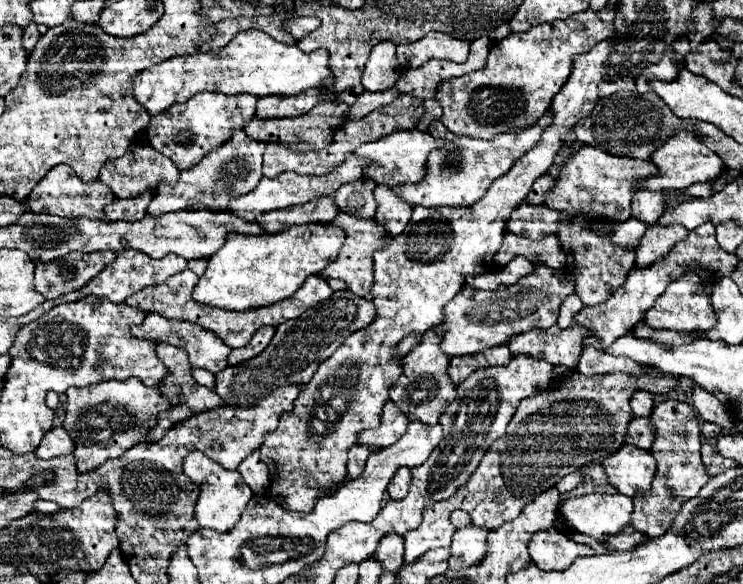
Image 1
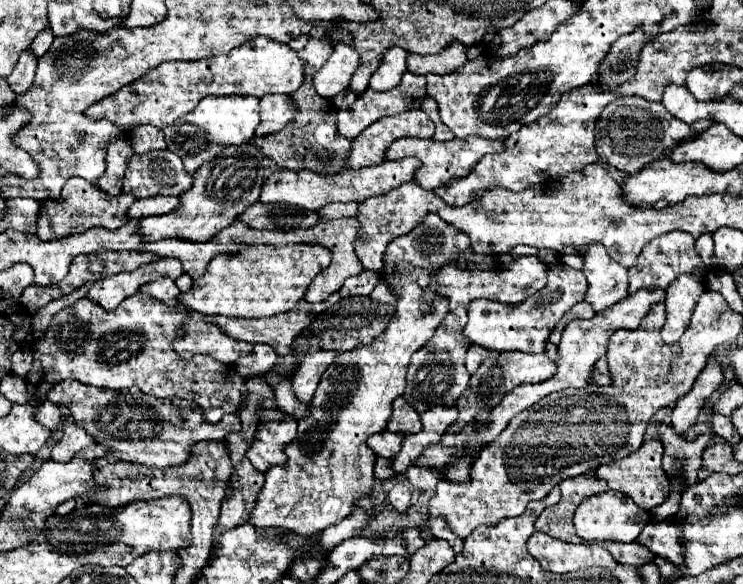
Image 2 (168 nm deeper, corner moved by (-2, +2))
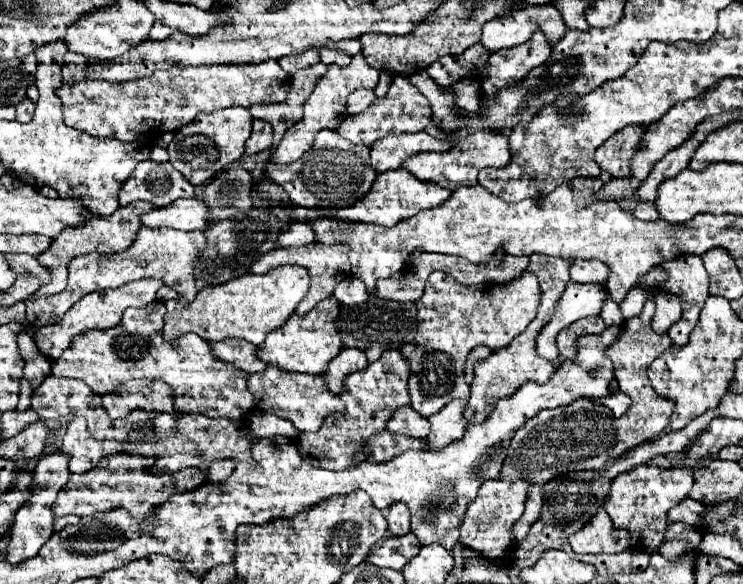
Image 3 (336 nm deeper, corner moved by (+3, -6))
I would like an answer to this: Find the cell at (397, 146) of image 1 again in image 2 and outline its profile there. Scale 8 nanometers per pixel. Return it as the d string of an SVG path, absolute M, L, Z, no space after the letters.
M400 138L396 140L388 152L386 152L386 160L400 160L406 156L414 156L422 162L422 168L416 172L416 184L420 184L422 188L428 190L438 190L440 186L448 186L452 180L456 178L464 178L472 172L472 168L476 166L476 162L480 162L482 156L486 154L494 154L504 150L504 140L488 140L488 138L464 138L464 140L448 140L448 142L438 142L432 138Z

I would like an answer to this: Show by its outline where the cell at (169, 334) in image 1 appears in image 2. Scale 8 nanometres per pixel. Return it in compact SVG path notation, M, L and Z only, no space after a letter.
M200 316L190 318L184 330L186 334L174 342L174 348L182 358L204 354L222 364L234 364L240 356L252 352L252 344L230 338L218 324L206 322Z

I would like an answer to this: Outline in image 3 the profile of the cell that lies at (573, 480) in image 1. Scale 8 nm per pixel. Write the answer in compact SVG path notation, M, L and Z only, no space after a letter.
M641 464L611 480L611 490L605 498L605 510L615 528L625 528L631 534L631 550L655 552L663 542L663 530L667 530L667 510L677 506L691 490L691 468L661 470L651 464Z

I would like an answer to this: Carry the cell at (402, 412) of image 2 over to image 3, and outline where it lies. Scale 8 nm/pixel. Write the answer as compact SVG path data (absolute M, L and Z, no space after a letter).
M403 406L403 408L395 410L391 420L387 422L387 430L393 434L405 434L405 436L423 440L429 434L429 422L427 422L427 418L423 418L415 410L411 410L411 406Z

